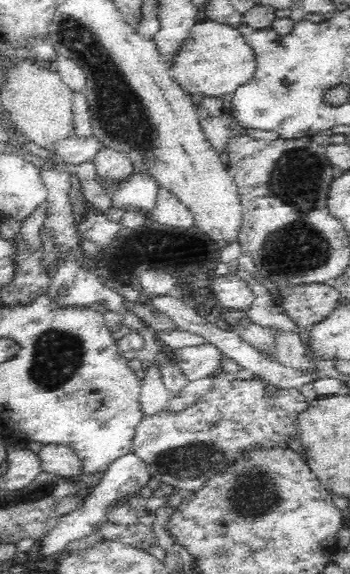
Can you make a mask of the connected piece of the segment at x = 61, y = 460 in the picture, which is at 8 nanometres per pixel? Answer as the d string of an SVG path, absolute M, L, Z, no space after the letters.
M42 445L38 451L42 471L68 479L82 472L82 461L64 445Z

